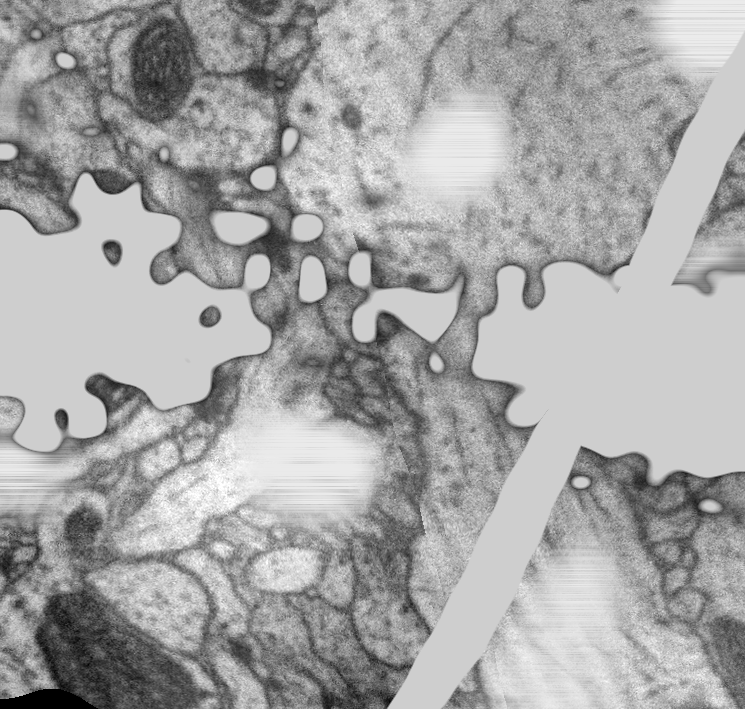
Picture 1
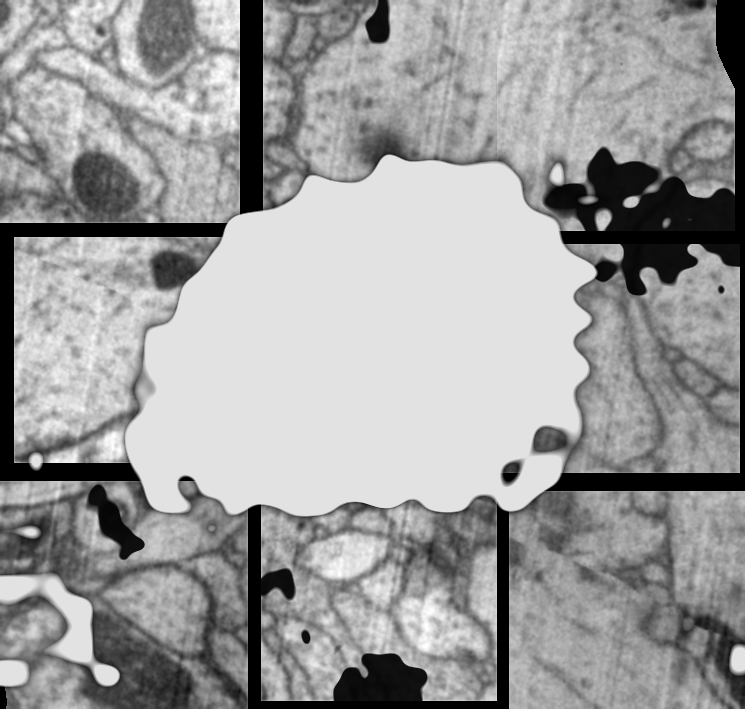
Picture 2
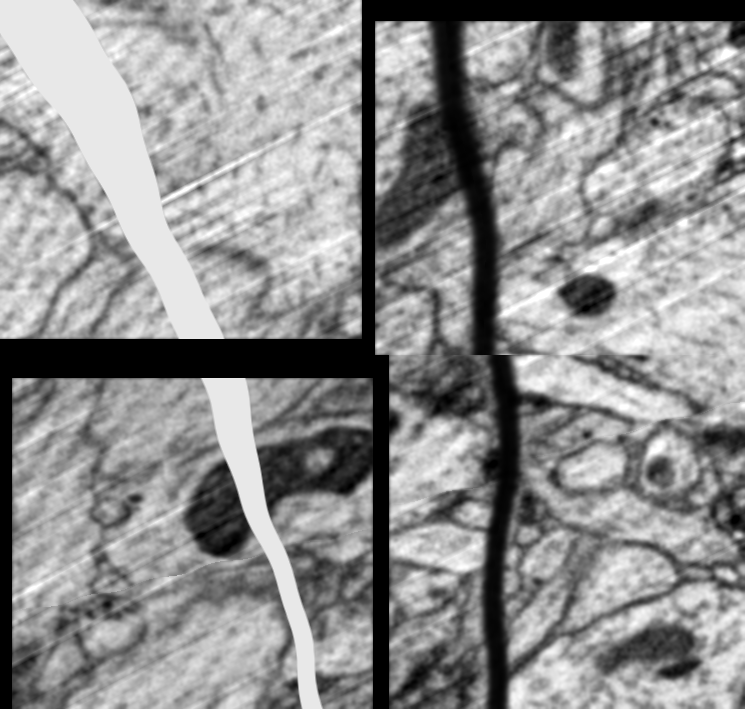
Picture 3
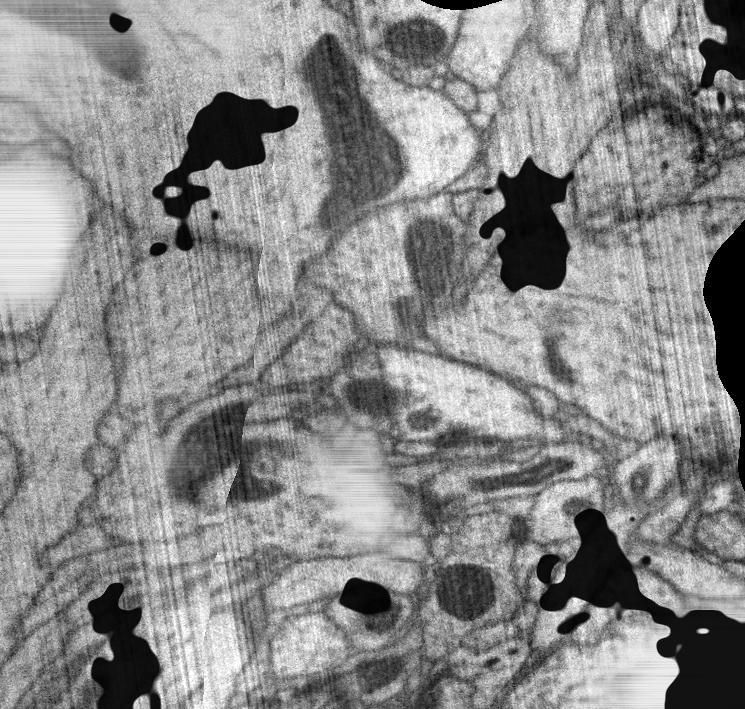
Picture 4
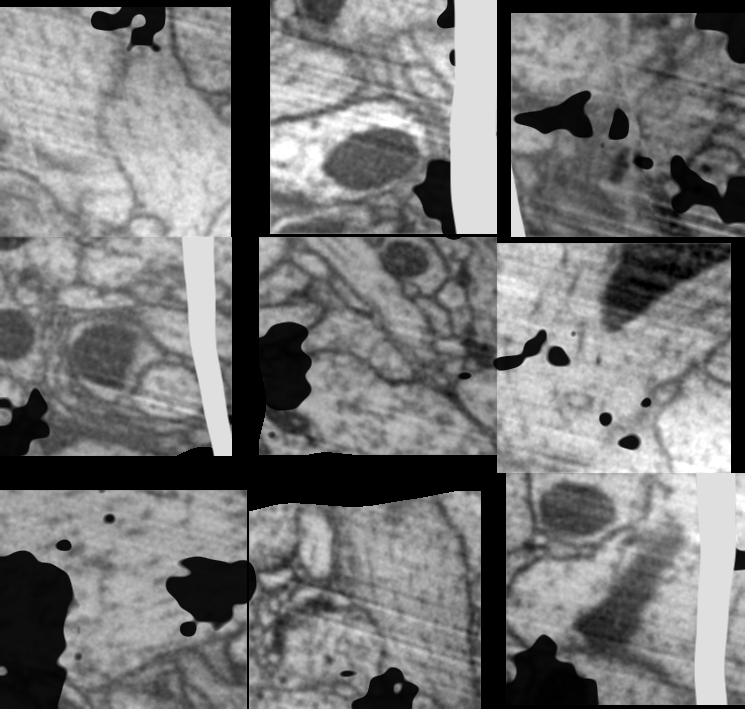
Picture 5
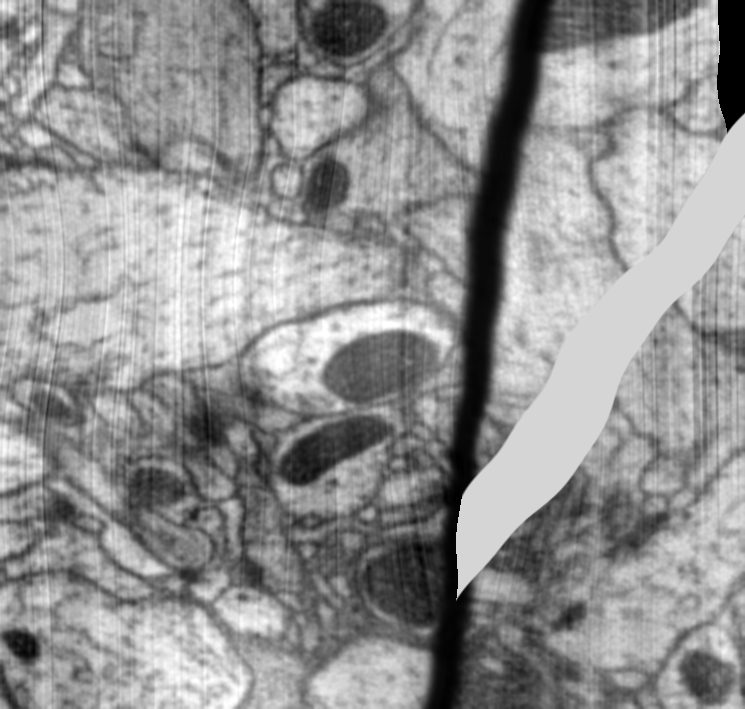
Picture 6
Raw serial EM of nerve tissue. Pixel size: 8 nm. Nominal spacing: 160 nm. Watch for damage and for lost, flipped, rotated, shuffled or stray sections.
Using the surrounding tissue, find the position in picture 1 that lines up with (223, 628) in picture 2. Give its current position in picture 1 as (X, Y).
(203, 620)

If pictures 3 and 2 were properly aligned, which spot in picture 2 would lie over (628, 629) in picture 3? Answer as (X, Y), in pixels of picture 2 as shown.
(130, 647)

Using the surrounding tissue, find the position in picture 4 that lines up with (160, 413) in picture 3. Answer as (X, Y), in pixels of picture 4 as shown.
(148, 366)

